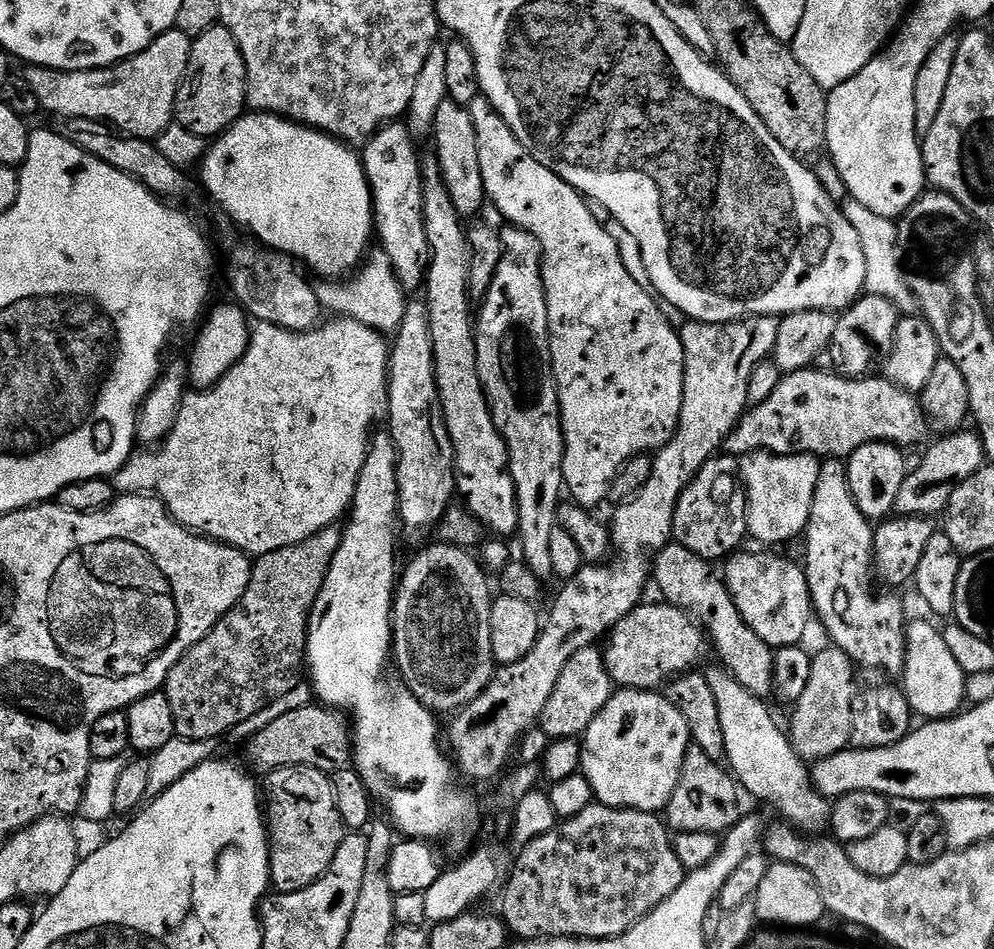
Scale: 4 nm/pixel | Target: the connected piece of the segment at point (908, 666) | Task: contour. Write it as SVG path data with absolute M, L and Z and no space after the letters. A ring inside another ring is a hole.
M916 620L907 625L906 662L902 673L904 697L910 702L917 717L929 720L946 720L957 715L965 707L964 681L966 679L962 666L950 654L946 647L943 631L924 620Z

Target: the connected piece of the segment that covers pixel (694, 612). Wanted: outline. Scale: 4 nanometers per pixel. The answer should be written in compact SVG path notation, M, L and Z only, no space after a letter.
M675 542L667 544L664 549L655 553L650 564L650 576L660 587L660 592L665 601L680 608L691 616L701 628L704 629L707 639L710 641L714 652L720 655L719 663L724 671L733 676L750 694L761 698L773 695L775 651L738 614L738 606L734 606L734 598L730 590L724 584L724 577L716 572L709 561L703 560L694 550L686 550L686 546Z

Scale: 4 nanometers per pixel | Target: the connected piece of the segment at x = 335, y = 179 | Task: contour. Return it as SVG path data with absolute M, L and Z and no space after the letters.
M253 111L235 120L213 144L216 145L205 151L199 165L200 180L213 202L220 204L234 223L249 228L265 248L275 248L295 258L309 273L317 272L320 278L344 278L359 269L374 244L376 217L363 159L357 153L355 156L349 145L294 120Z

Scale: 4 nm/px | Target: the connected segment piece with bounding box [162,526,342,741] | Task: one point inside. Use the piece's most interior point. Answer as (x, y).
(253, 656)

